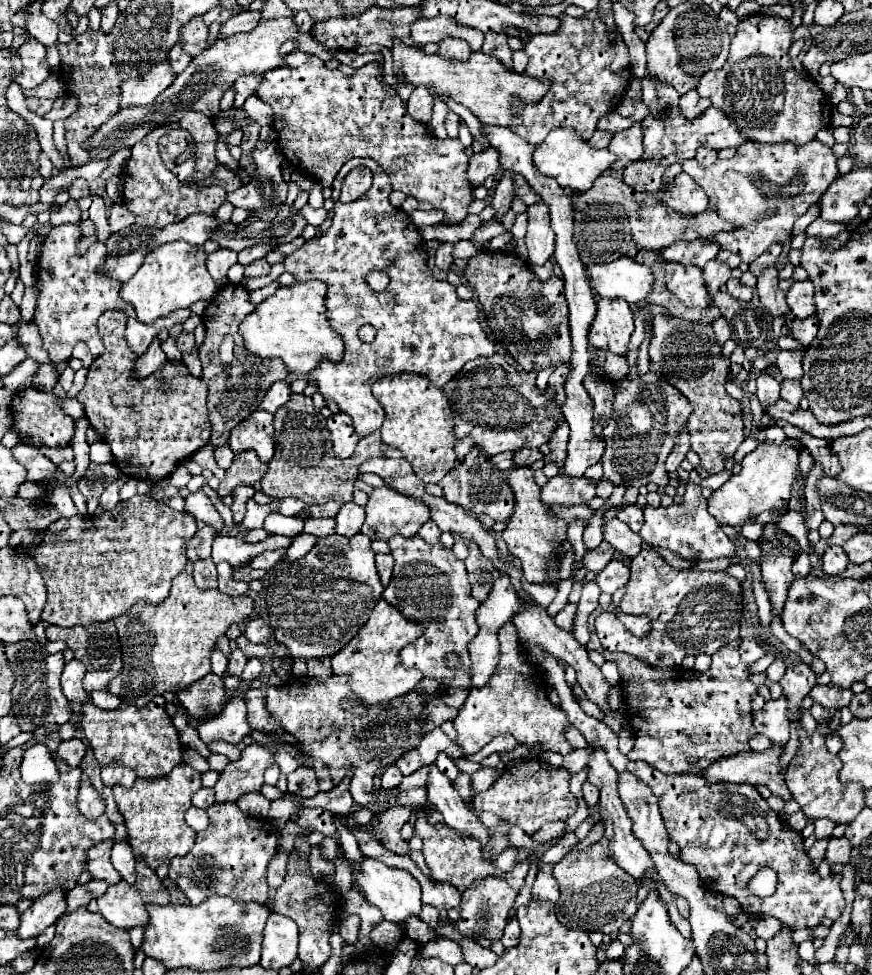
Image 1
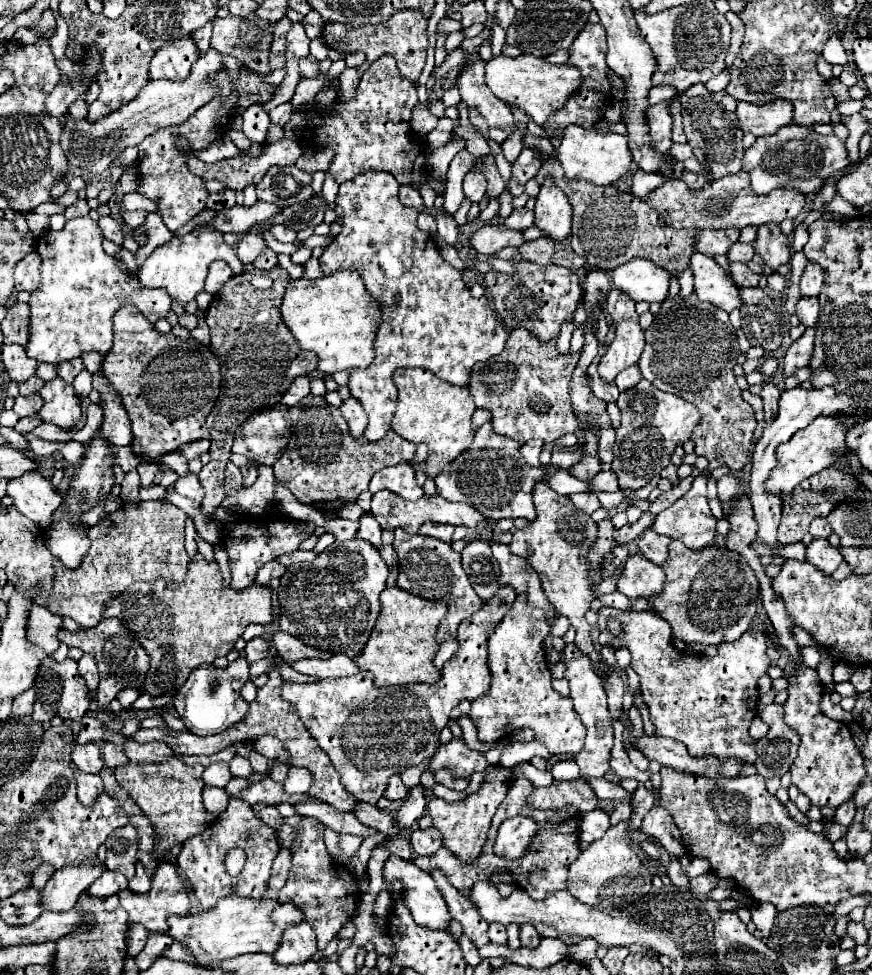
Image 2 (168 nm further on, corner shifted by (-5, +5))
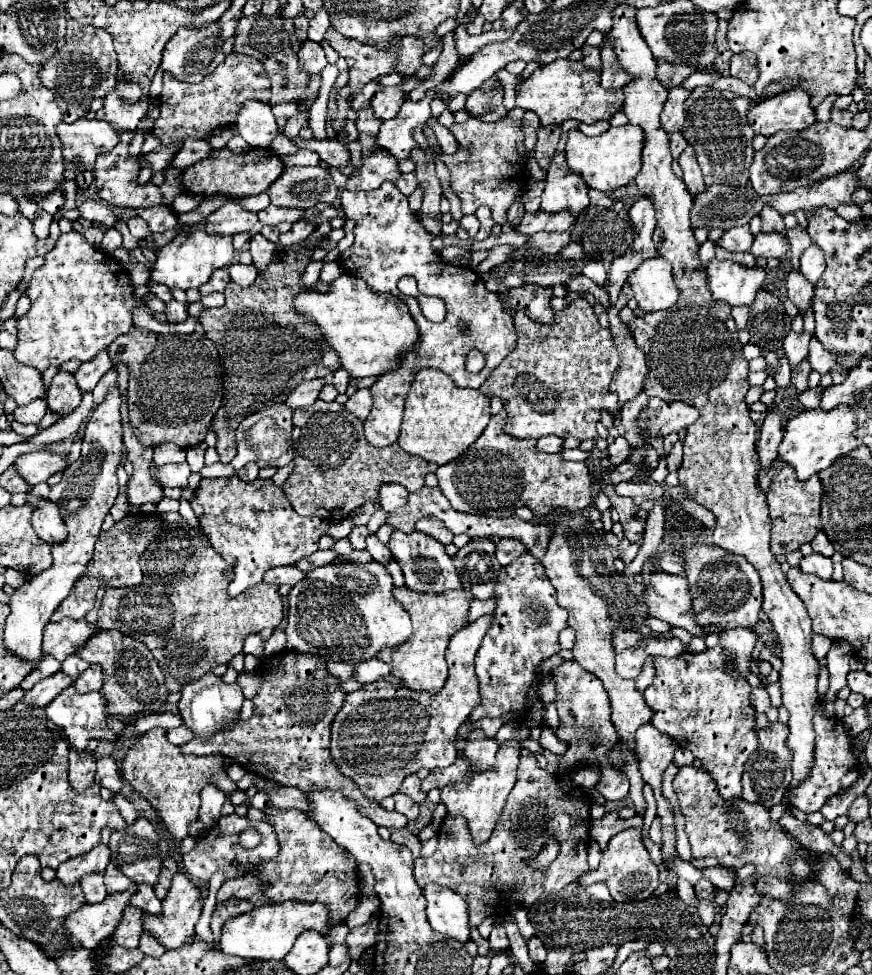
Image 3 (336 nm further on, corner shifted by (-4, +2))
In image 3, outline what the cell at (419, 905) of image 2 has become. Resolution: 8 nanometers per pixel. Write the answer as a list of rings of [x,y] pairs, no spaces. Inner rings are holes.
[[[428,885],[424,891],[428,901],[428,921],[436,933],[458,939],[460,943],[470,941],[470,921],[466,901],[448,887]]]

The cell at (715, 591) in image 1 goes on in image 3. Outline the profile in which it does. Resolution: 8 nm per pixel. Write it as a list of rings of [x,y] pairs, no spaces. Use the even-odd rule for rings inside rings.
[[[696,543],[684,551],[686,579],[690,583],[694,615],[700,625],[718,625],[722,629],[748,627],[752,629],[762,611],[762,587],[758,571],[742,557],[724,551],[718,545]]]

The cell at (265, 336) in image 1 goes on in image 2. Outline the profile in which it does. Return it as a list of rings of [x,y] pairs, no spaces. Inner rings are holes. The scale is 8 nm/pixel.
[[[337,270],[331,276],[323,276],[319,280],[291,280],[287,286],[287,292],[281,302],[281,320],[289,328],[289,332],[295,336],[301,350],[313,352],[319,358],[317,370],[323,374],[333,374],[339,370],[351,370],[351,368],[365,368],[369,362],[373,362],[373,340],[377,332],[377,316],[381,316],[379,306],[369,298],[369,292],[365,290],[365,284],[357,272],[351,270]]]

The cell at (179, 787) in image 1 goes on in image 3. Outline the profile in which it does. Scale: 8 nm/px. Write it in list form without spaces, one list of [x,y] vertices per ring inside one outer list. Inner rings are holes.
[[[160,727],[146,731],[142,739],[130,747],[126,759],[122,761],[122,775],[144,799],[150,801],[150,805],[162,817],[166,829],[174,837],[184,839],[188,835],[188,825],[198,819],[200,791],[224,769],[224,757],[218,753],[206,757],[184,755],[178,745],[168,743],[166,733],[168,731]]]

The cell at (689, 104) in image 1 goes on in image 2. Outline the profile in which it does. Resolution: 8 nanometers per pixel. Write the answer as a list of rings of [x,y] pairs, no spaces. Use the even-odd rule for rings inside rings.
[[[693,84],[681,94],[683,130],[687,136],[687,142],[691,144],[699,162],[705,168],[709,168],[715,178],[721,178],[725,174],[735,174],[741,170],[743,132],[735,118],[735,104],[737,102],[727,92],[709,92],[703,84]]]

